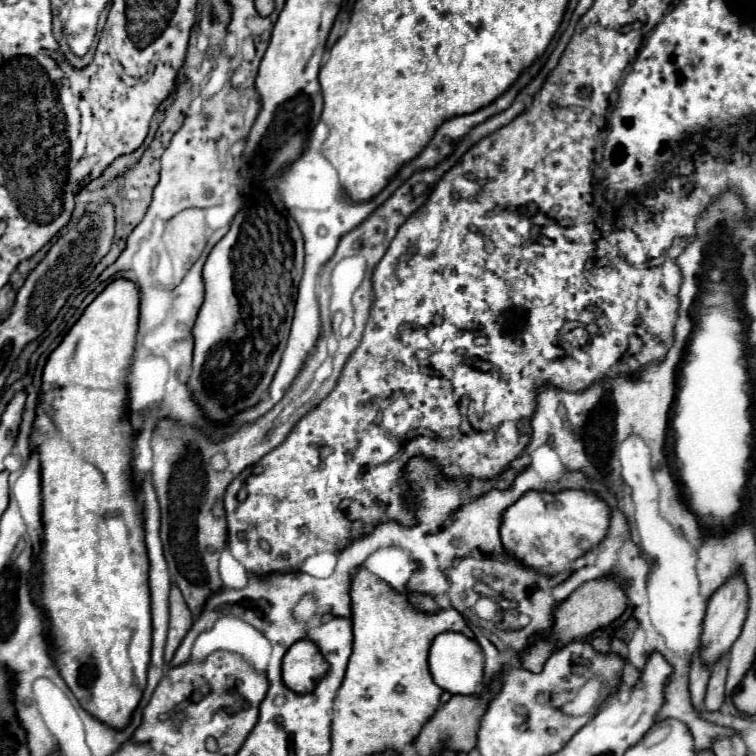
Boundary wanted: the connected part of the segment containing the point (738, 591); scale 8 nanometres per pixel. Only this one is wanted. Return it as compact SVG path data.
M731 575L731 579L727 579L727 583L723 583L723 587L719 587L711 595L705 613L703 635L701 635L701 657L705 663L713 665L723 653L731 649L731 645L739 637L747 617L747 595L749 595L749 587L747 583L743 583L743 575Z

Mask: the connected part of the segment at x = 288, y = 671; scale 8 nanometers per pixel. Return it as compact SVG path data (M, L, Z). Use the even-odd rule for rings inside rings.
M309 639L291 645L283 657L283 683L297 695L311 693L327 671L329 663L323 659L319 647Z

